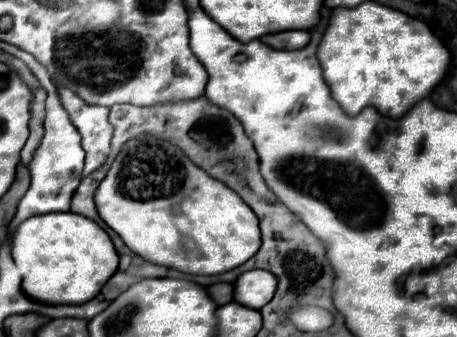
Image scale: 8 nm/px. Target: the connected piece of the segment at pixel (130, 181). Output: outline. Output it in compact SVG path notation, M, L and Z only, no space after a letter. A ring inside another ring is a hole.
M148 134L124 144L96 190L96 208L134 254L186 274L228 272L260 248L258 218L250 206L198 168L178 146Z

